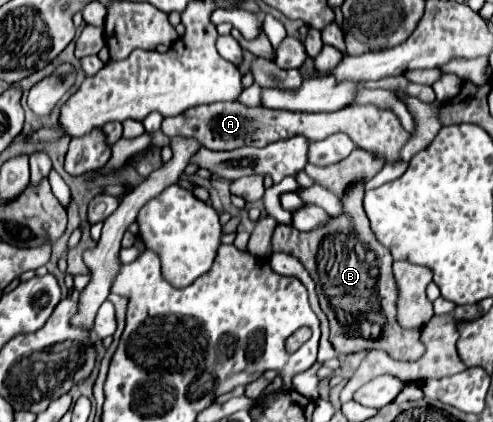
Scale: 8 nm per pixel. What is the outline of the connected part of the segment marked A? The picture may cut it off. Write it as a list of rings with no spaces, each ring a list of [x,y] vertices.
[[[215,102],[203,104],[181,112],[179,116],[163,118],[161,130],[171,136],[191,136],[197,138],[209,150],[235,150],[243,146],[267,146],[275,140],[285,140],[291,136],[307,136],[309,140],[323,140],[335,132],[345,132],[349,138],[365,150],[385,156],[387,162],[399,160],[399,150],[407,142],[409,134],[403,130],[399,118],[389,110],[379,110],[375,106],[347,106],[335,112],[287,112],[269,108],[249,108],[239,102]]]

